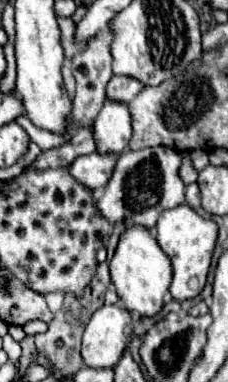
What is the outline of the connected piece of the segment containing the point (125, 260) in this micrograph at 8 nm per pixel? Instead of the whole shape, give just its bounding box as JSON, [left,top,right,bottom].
[109,225,173,317]

